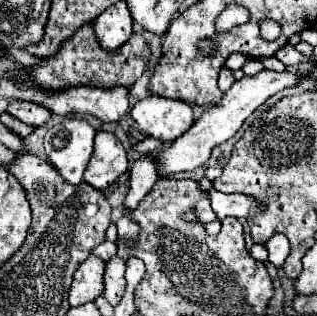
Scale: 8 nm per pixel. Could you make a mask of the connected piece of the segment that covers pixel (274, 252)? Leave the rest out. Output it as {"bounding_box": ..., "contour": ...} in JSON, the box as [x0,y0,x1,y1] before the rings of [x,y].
{"bounding_box":[266,233,290,269],"contour":[[[278,233],[276,237],[270,237],[266,241],[266,249],[268,249],[268,261],[280,269],[290,253],[290,243],[282,233]]]}

